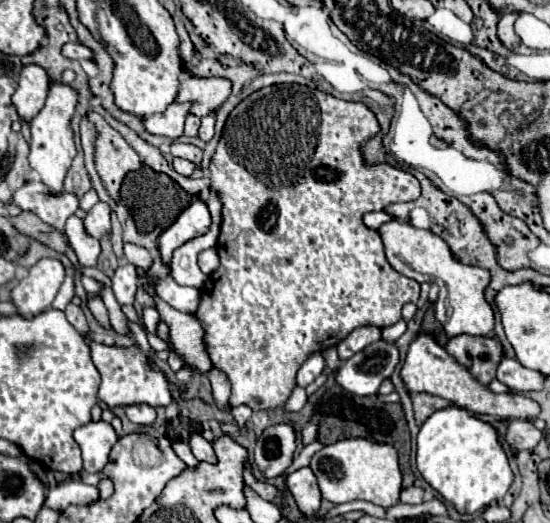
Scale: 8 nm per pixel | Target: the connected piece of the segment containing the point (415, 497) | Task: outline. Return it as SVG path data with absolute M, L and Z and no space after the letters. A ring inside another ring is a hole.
M418 486L406 488L400 494L400 502L404 502L404 504L420 504L422 502L422 494L424 494L424 490L418 488Z

